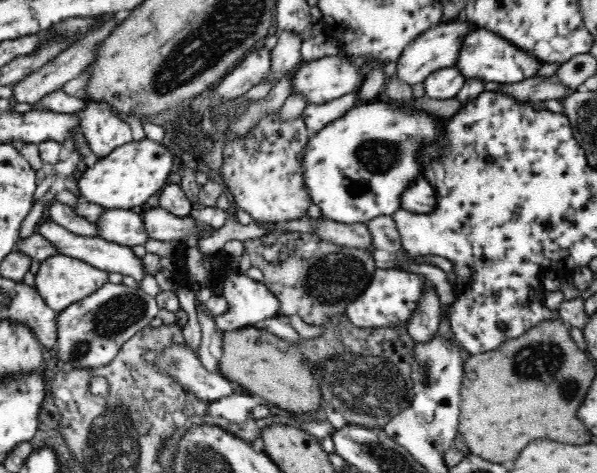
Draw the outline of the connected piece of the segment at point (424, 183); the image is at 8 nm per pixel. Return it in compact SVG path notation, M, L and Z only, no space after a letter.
M426 177L416 178L400 198L402 209L414 214L430 214L436 208L436 191Z

